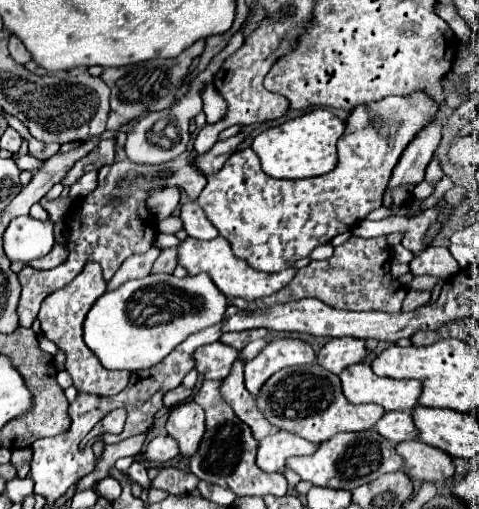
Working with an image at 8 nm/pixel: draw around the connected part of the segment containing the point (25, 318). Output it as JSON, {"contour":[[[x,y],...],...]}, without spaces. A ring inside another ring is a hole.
{"contour":[[[184,152],[170,162],[154,166],[136,164],[128,158],[118,158],[114,164],[100,168],[96,190],[84,198],[78,216],[72,216],[76,222],[76,232],[72,230],[68,234],[68,260],[58,268],[46,270],[42,274],[40,270],[34,270],[30,266],[24,266],[18,272],[18,280],[22,284],[22,296],[18,304],[20,326],[32,328],[40,310],[40,302],[48,294],[72,282],[72,278],[84,268],[86,262],[98,262],[104,270],[104,280],[108,282],[128,256],[148,252],[154,246],[154,238],[158,232],[154,216],[146,206],[146,198],[150,198],[150,192],[170,186],[182,188],[190,200],[196,200],[200,196],[202,188],[206,186],[206,176],[196,168],[192,152]]]}

